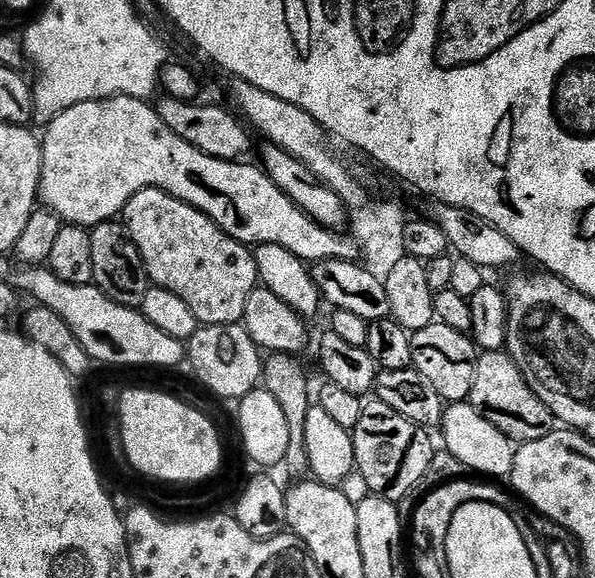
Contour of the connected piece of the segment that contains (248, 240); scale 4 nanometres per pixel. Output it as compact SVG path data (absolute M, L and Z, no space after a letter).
M102 98L85 104L73 104L52 122L46 123L47 135L42 135L43 167L39 181L39 198L44 207L59 215L72 226L99 226L118 219L127 201L145 188L157 188L209 216L233 240L248 248L261 244L281 244L293 256L314 264L334 258L354 259L357 254L355 238L315 222L273 182L258 165L246 166L243 160L214 158L193 148L181 136L169 132L158 109L142 98Z

